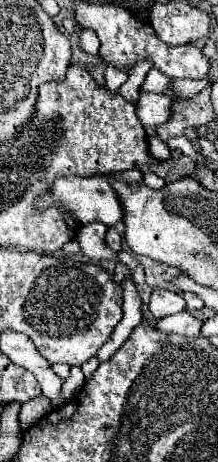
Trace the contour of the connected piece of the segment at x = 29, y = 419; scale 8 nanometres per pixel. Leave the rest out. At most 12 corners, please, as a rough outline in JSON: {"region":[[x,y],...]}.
{"region":[[38,396],[22,404],[18,414],[20,428],[28,430],[40,422],[52,402]]}

